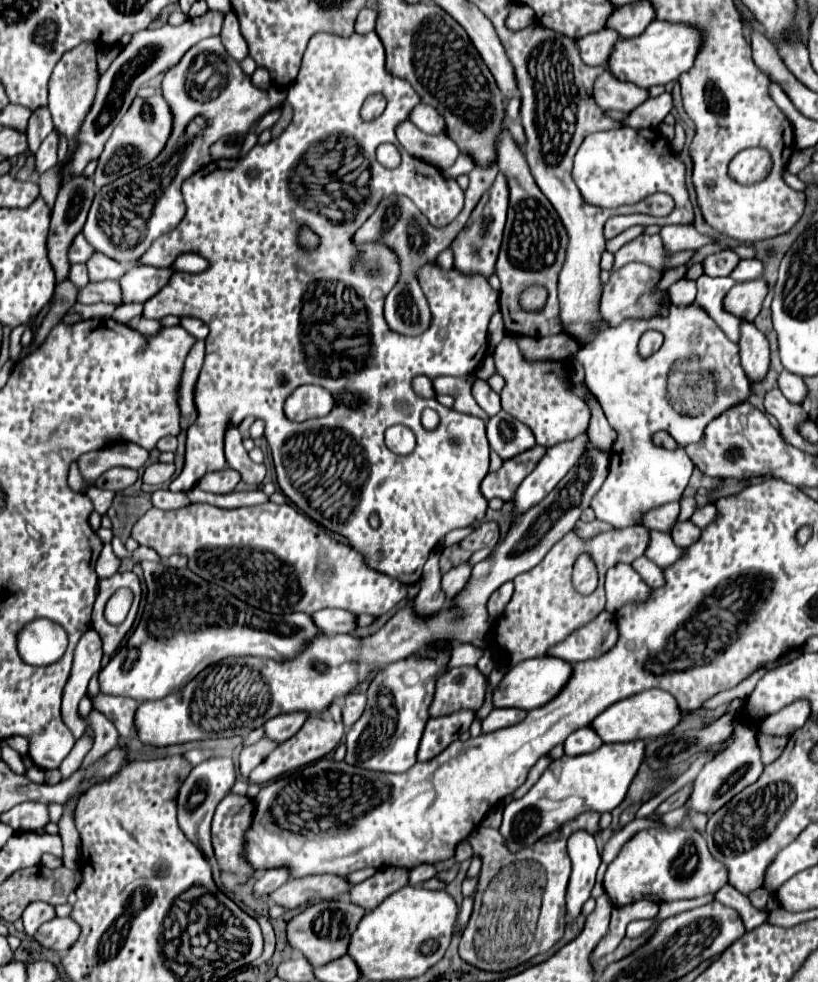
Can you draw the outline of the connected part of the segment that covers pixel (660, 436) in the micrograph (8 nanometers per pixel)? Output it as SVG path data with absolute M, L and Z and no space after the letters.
M665 431L657 432L653 436L653 442L657 446L664 447L669 450L674 450L677 447L675 440Z

